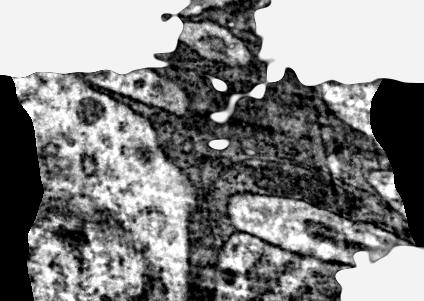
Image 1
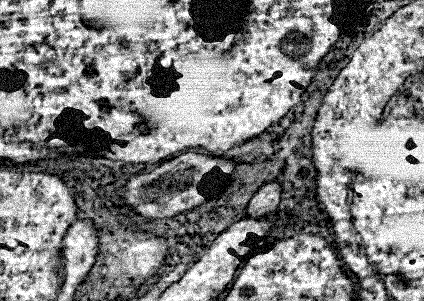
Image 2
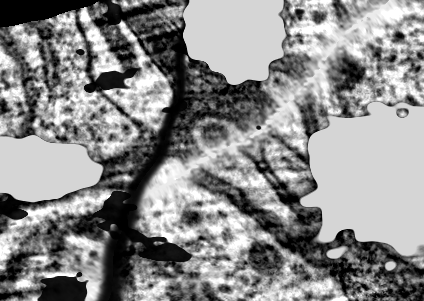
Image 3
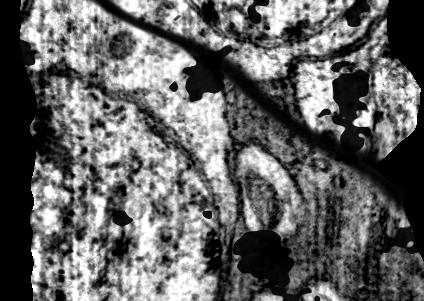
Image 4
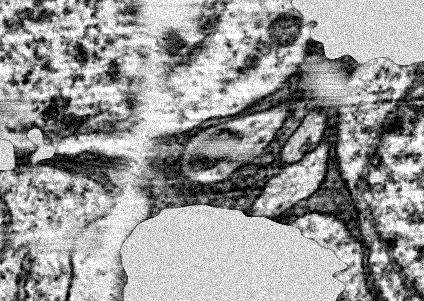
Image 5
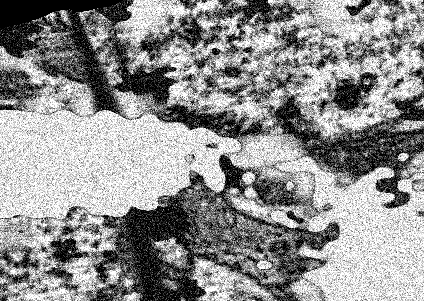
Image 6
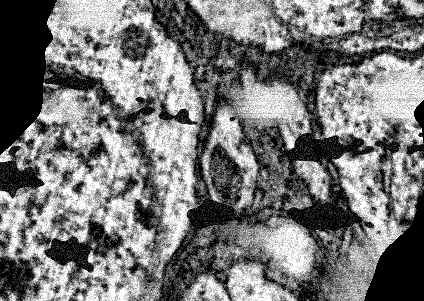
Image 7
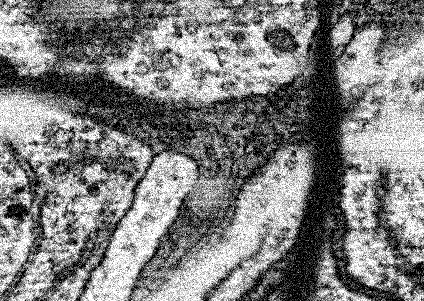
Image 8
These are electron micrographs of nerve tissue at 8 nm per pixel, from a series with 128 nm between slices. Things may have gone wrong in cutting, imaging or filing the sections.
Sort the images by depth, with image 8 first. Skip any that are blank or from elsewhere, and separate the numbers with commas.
8, 1, 3, 5, 7, 2, 4, 6

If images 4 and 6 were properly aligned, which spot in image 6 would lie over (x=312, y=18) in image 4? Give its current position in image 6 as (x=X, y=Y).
(x=101, y=278)

